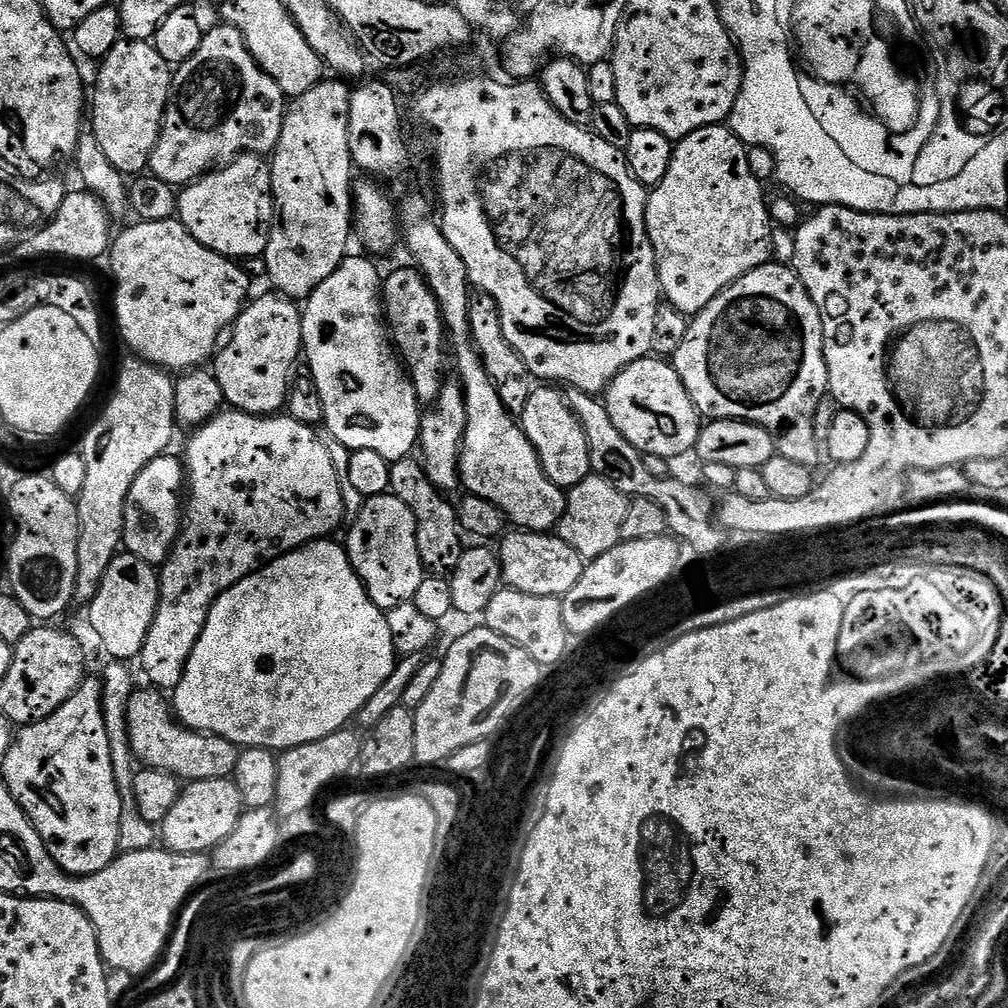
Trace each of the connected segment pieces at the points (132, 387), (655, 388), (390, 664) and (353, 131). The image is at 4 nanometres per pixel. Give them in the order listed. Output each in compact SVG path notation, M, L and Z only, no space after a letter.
M128 358L120 368L120 377L116 380L116 393L112 401L104 408L104 413L93 422L84 436L82 455L86 462L86 482L80 495L75 497L76 513L80 519L78 534L78 574L76 575L75 603L83 606L91 605L98 594L102 578L106 578L106 570L110 570L110 562L120 555L124 543L124 519L126 518L126 498L130 494L130 486L134 486L134 478L154 462L154 458L165 455L178 433L176 411L174 410L174 394L176 386L173 377L163 368L147 364L139 358Z
M645 358L626 366L608 385L606 403L622 438L645 457L672 460L695 449L702 417L690 394L686 394L686 386L682 386L675 367L667 359Z
M325 538L316 540L313 544L303 544L293 552L280 556L276 560L265 564L259 572L253 572L242 582L238 582L232 588L220 595L213 603L210 614L206 618L206 626L186 662L186 670L182 674L182 682L174 690L174 715L186 728L192 728L196 732L203 732L213 736L221 736L230 742L234 742L241 749L246 748L270 748L273 750L287 750L297 748L310 742L318 742L330 734L347 729L348 724L359 717L362 706L378 694L378 686L390 678L397 662L397 654L394 650L394 642L390 638L390 626L385 609L379 608L372 601L368 591L364 589L364 583L358 578L354 566L350 562L348 553L343 543L335 544L335 539Z
M380 78L369 84L355 85L350 98L348 141L353 165L369 177L381 181L396 180L408 172L408 150L400 134L400 104L396 99L397 91Z

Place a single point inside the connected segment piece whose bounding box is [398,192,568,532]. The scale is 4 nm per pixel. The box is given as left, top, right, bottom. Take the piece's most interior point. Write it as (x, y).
(497, 462)

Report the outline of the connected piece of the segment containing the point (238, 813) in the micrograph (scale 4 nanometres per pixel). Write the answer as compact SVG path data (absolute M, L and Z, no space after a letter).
M235 779L194 780L183 785L180 797L174 802L174 806L170 806L170 814L166 814L166 818L158 826L158 836L163 847L170 852L208 854L223 840L230 838L230 834L234 834L234 826L238 826L245 811L242 794L238 794Z

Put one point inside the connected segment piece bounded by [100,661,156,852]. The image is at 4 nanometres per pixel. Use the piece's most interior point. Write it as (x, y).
(135, 833)

